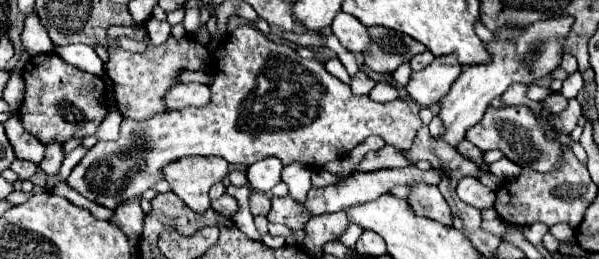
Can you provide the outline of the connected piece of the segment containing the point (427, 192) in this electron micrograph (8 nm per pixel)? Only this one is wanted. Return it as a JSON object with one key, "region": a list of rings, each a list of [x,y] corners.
{"region":[[[416,182],[410,186],[410,194],[406,200],[414,214],[426,216],[440,224],[452,224],[450,208],[436,186],[430,186],[426,182]]]}

